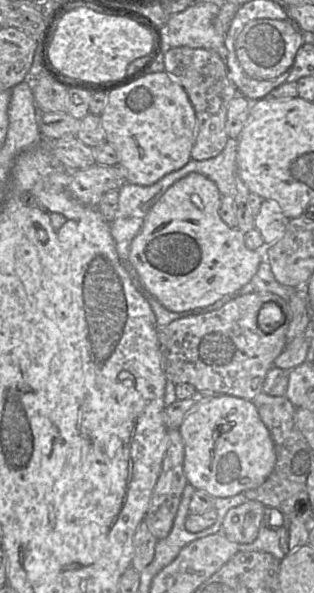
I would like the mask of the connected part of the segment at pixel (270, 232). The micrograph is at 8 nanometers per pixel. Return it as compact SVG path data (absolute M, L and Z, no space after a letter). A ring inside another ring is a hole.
M264 200L255 216L255 228L261 233L266 245L272 245L283 238L289 222L275 200Z

